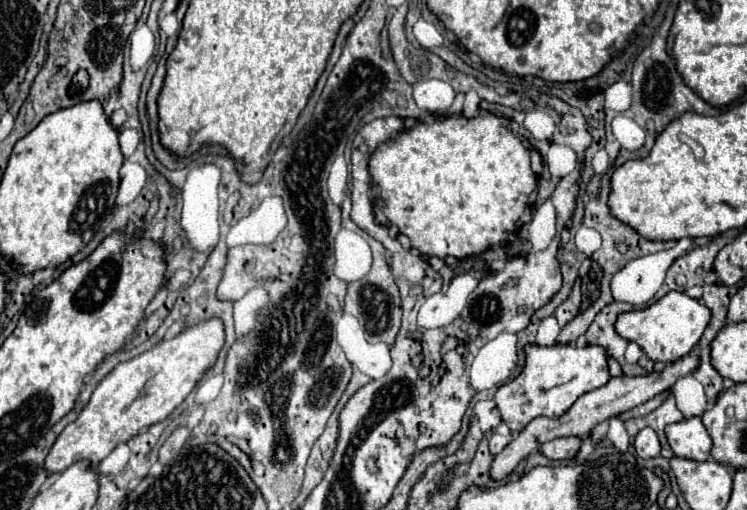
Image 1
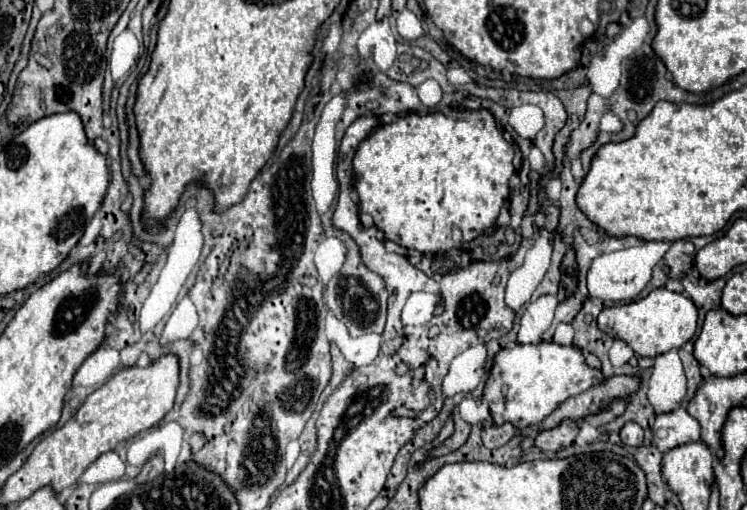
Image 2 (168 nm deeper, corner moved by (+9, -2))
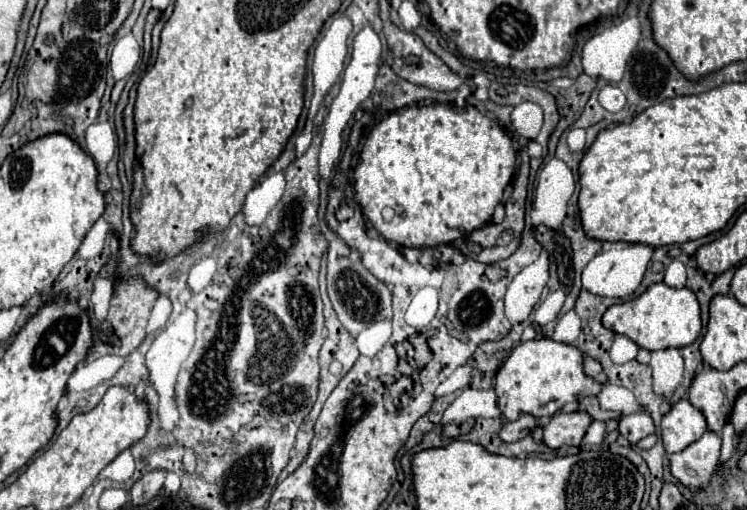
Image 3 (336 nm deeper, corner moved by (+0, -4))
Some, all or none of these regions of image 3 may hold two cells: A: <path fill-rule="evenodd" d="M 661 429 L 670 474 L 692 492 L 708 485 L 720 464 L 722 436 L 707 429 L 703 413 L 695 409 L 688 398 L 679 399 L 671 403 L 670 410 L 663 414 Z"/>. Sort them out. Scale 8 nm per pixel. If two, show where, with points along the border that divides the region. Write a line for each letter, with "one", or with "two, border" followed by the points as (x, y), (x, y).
A: two, border (707, 430), (681, 450), (667, 455)

